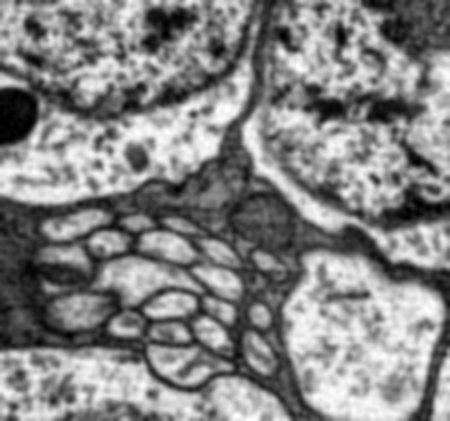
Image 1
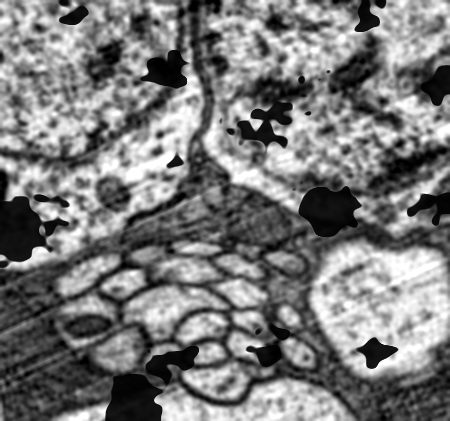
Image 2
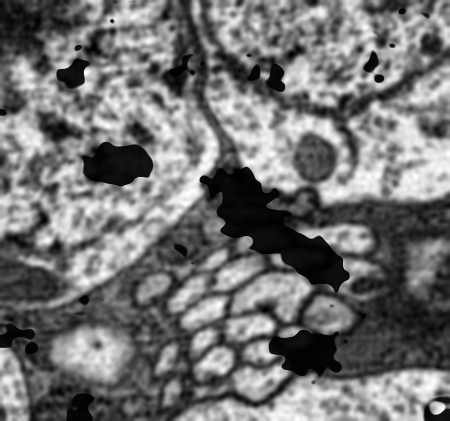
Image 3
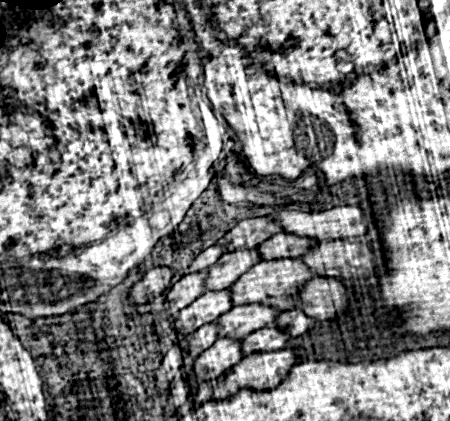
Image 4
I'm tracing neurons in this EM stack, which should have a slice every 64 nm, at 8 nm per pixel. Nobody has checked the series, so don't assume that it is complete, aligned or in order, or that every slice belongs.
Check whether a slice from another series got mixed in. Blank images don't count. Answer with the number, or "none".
none

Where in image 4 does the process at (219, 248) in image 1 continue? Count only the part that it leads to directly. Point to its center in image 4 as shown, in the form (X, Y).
(192, 287)

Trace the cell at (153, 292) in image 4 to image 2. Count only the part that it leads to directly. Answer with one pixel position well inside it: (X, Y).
(287, 262)

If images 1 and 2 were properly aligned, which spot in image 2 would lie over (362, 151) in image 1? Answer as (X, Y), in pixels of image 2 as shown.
(330, 124)

